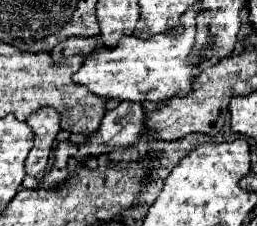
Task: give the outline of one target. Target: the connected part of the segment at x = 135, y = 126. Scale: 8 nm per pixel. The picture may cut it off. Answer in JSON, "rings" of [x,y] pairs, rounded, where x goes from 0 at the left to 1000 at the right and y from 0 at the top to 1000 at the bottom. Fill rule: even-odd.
{"rings":[[[471,447],[455,473],[424,482],[401,518],[401,544],[385,562],[385,580],[370,588],[370,606],[354,606],[339,633],[276,633],[276,624],[245,624],[230,633],[222,650],[222,677],[214,677],[214,704],[206,704],[206,730],[198,748],[167,774],[167,792],[152,792],[144,827],[160,836],[222,836],[230,819],[245,819],[268,783],[268,757],[261,757],[261,730],[268,730],[268,695],[284,695],[292,712],[307,712],[315,730],[339,721],[346,695],[385,695],[385,686],[409,686],[409,677],[432,677],[440,659],[479,659],[479,650],[502,650],[518,642],[541,597],[556,588],[556,473],[549,456],[510,456],[510,447]]]}

